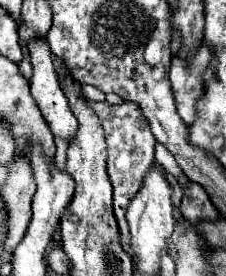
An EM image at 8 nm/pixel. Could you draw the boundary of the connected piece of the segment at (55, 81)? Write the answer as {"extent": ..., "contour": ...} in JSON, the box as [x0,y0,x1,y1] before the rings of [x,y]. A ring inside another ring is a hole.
{"extent":[29,40,77,140],"contour":[[[35,40],[29,44],[29,52],[33,64],[31,96],[45,116],[51,132],[55,136],[63,136],[65,140],[71,140],[73,132],[77,130],[77,120],[59,86],[59,78],[49,54],[49,44],[45,40]]]}

